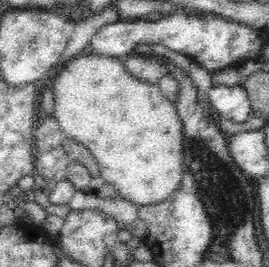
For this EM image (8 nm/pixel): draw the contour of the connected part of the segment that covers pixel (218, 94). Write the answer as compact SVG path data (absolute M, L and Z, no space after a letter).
M212 85L208 105L226 120L241 124L253 115L251 101L243 86Z

